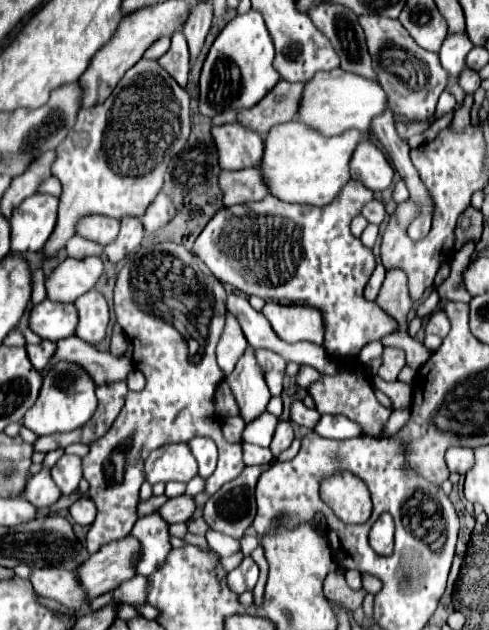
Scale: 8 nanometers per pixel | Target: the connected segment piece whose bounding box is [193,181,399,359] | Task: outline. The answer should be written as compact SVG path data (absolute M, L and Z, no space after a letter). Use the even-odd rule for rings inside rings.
M351 181L345 185L345 191L341 191L341 197L325 207L285 203L273 195L257 203L223 207L197 237L193 253L221 283L229 283L247 295L257 295L265 301L277 299L281 305L305 305L319 309L325 325L325 351L335 359L353 359L367 343L379 341L383 335L389 335L399 327L393 317L363 297L363 289L375 269L375 257L357 237L351 235L349 225L371 199L373 191L365 189L361 181Z

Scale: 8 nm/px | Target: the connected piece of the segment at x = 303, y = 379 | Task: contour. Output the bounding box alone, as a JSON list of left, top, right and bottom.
[297,365,321,389]

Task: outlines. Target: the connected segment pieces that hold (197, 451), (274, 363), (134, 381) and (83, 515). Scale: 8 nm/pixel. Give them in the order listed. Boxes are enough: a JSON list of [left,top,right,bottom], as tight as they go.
[[189,437,217,479],[257,349,287,395],[127,369,145,391],[69,495,97,525]]

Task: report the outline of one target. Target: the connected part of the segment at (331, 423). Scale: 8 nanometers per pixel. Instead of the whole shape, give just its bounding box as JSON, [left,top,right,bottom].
[313,415,361,441]

